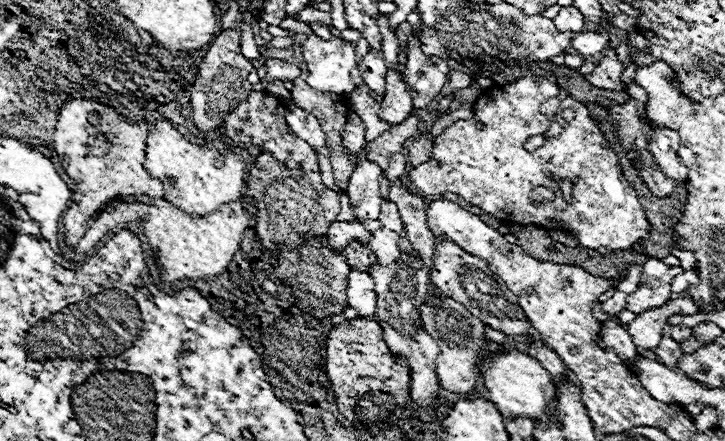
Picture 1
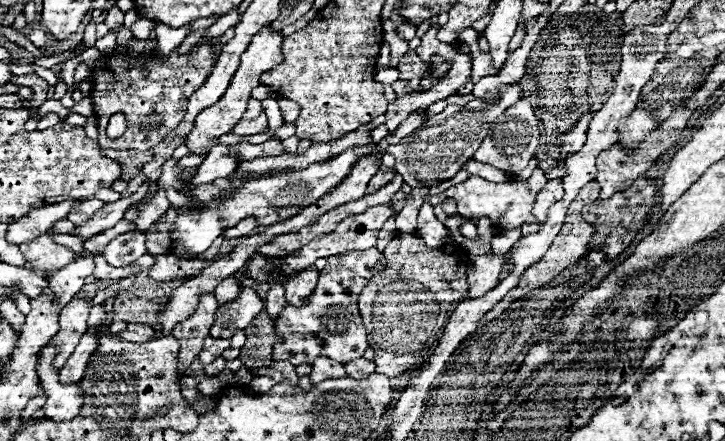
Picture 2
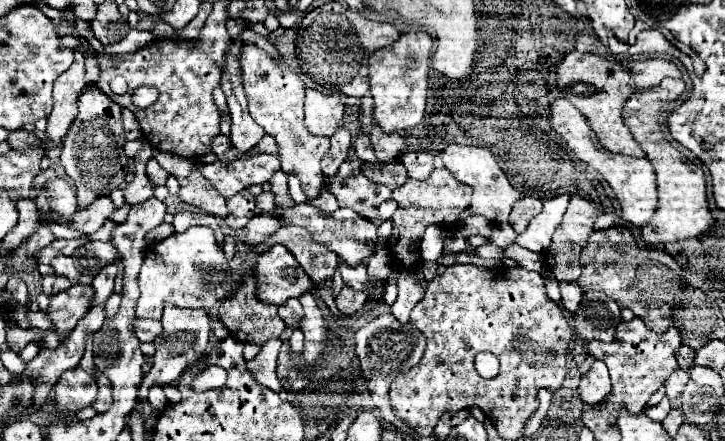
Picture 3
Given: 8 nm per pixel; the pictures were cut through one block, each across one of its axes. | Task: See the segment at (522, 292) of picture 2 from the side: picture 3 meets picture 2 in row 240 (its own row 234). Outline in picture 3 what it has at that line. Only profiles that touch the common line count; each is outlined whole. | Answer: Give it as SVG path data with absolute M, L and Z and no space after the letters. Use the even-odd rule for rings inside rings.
M570 196L566 214L564 214L560 226L556 228L554 236L552 236L550 248L544 252L544 264L558 282L576 282L580 277L582 272L578 262L580 252L588 244L588 236L594 232L594 228L592 228L594 218L602 212L604 212L602 206L594 204L592 200L586 200L586 198L580 198L580 196ZM582 226L584 226L584 230L582 230Z

